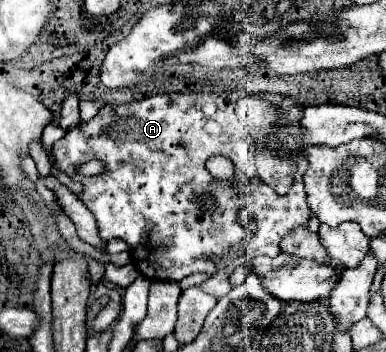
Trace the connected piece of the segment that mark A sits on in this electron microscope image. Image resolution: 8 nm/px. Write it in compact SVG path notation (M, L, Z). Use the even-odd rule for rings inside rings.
M232 90L232 92L204 92L204 94L160 94L152 98L144 98L140 102L120 104L120 106L104 106L102 112L90 120L90 130L70 128L62 140L56 140L52 144L52 158L54 166L68 174L72 180L78 180L84 184L82 202L88 206L88 210L96 216L98 222L98 234L102 240L122 238L132 246L132 256L140 252L140 262L136 262L136 268L142 276L150 280L170 280L180 282L184 276L190 276L194 272L216 272L216 264L208 260L208 256L224 256L228 270L232 272L240 260L232 260L228 254L228 248L238 246L246 240L248 246L248 260L252 260L258 254L264 256L276 256L280 254L278 238L288 234L292 228L308 220L306 216L282 216L278 214L276 226L272 224L266 228L266 236L254 236L247 232L240 224L238 212L240 206L234 188L220 178L214 178L206 170L206 160L210 156L220 154L220 146L226 144L226 138L244 138L244 126L236 118L236 102L242 98L244 92ZM98 158L106 164L106 172L90 178L76 174L74 166L86 160ZM202 196L212 196L216 210L214 212L200 212L202 210Z

